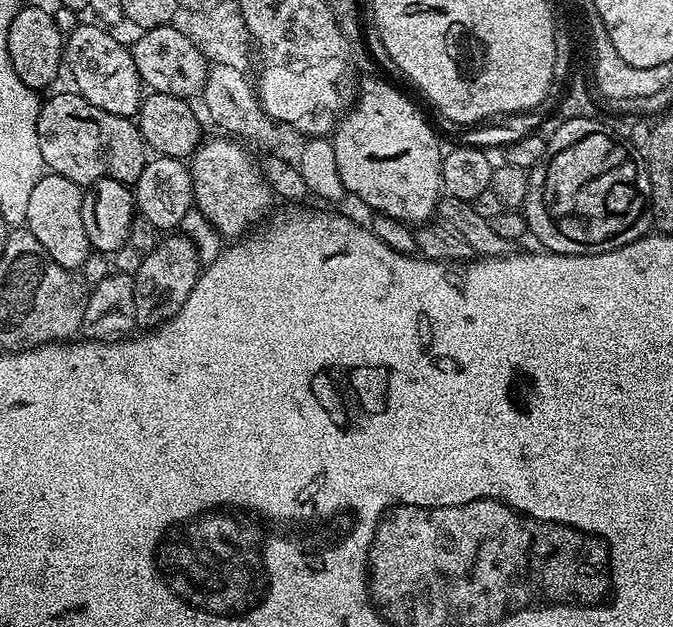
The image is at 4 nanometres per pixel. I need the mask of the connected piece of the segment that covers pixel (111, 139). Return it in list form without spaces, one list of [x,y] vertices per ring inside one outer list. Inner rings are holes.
[[[75,90],[60,92],[41,103],[38,114],[38,147],[42,149],[44,167],[49,173],[81,186],[99,180],[117,180],[129,186],[135,185],[150,159],[150,149],[144,143],[144,136],[129,117],[98,110],[98,106],[86,102],[86,98]]]

